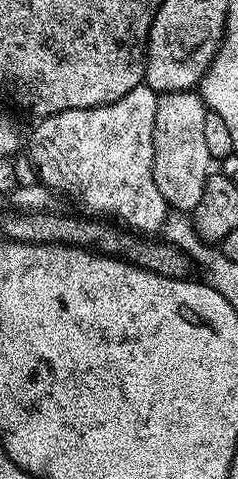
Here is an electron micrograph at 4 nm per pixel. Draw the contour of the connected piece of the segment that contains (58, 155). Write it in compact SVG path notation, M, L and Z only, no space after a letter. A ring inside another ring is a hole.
M146 84L135 86L122 100L114 100L105 106L95 106L94 108L70 108L66 112L58 112L50 115L49 118L41 118L35 124L32 130L32 139L27 139L26 157L32 162L38 171L38 178L43 185L57 195L69 194L72 198L77 198L84 206L89 206L91 213L96 216L107 216L117 223L123 224L132 232L139 232L144 236L156 236L164 229L164 222L168 219L169 205L168 201L158 192L158 184L154 184L154 112L156 111L156 99L158 95L155 90L151 90Z

